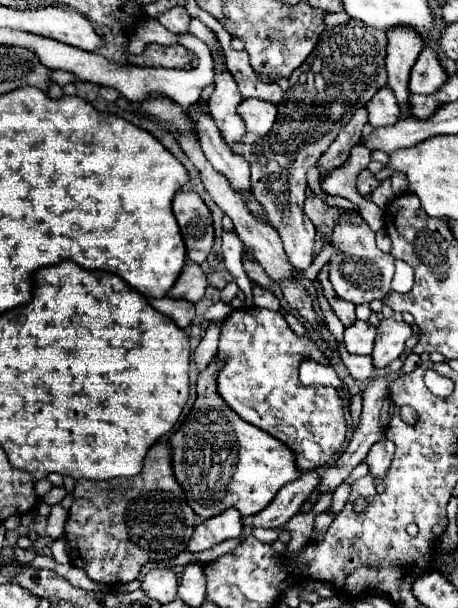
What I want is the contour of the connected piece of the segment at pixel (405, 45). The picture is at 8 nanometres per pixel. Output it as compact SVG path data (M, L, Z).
M393 27L393 31L387 31L387 57L385 57L385 65L387 65L387 73L389 73L389 87L393 89L401 111L407 115L405 111L405 97L409 97L409 71L413 67L413 63L417 61L417 55L423 49L423 39L421 35L417 35L417 31L413 31L411 27Z

